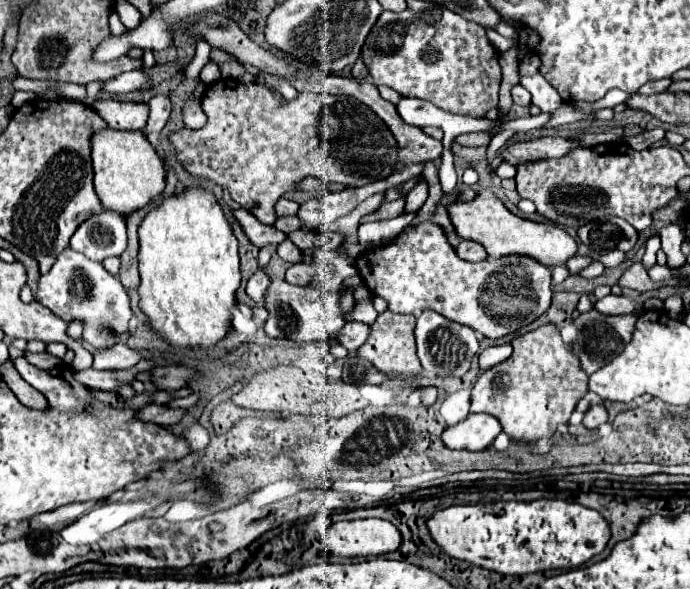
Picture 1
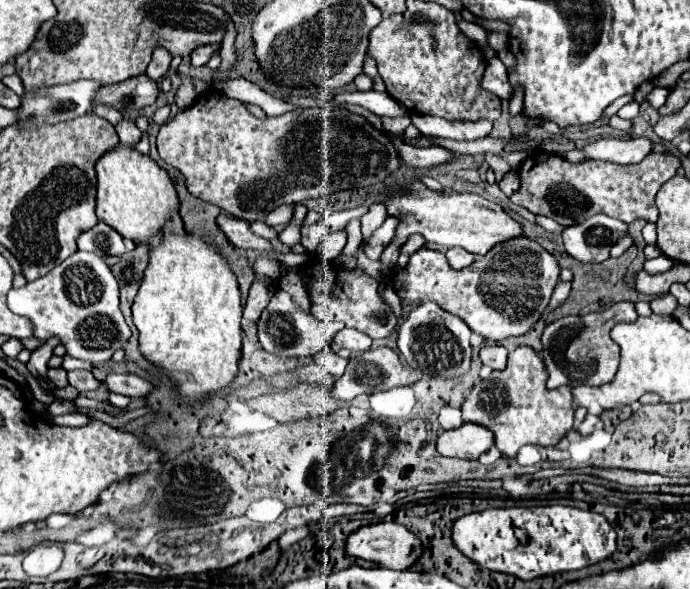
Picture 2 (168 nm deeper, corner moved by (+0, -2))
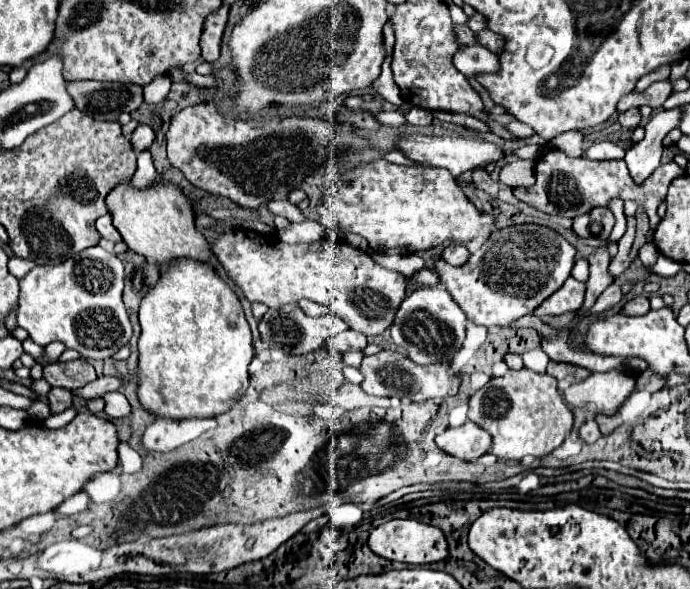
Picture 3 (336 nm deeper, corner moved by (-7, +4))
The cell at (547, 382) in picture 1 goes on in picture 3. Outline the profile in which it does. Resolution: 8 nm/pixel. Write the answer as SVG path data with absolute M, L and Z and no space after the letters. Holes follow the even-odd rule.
M529 368L509 370L503 378L493 378L477 390L469 398L469 420L491 434L491 454L507 462L521 462L523 456L543 458L551 454L573 428L573 412L557 390L557 380L547 374L539 376Z

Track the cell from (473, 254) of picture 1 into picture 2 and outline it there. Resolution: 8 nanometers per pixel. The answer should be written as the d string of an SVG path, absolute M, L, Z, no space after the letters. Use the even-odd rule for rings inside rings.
M450 248L450 250L446 252L446 256L448 256L450 266L456 268L456 270L466 268L466 266L470 266L470 264L476 260L476 254L472 254L472 252L464 252L464 250L460 250L460 248Z

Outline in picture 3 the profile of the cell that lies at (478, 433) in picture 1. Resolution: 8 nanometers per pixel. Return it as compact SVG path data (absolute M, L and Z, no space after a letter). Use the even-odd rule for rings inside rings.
M465 422L459 428L447 428L443 434L435 438L435 444L445 452L459 460L471 462L491 450L491 436L483 432L483 428Z

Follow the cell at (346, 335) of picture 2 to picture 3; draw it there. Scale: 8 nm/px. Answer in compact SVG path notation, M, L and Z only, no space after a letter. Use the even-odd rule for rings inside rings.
M345 330L327 340L327 348L331 354L345 354L349 350L363 350L367 346L367 338L355 330Z

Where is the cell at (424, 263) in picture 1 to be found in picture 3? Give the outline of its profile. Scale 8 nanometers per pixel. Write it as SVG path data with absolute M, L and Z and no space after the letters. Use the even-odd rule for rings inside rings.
M519 224L495 230L485 244L471 254L465 266L449 266L441 258L435 270L441 284L451 292L465 316L483 326L509 326L513 320L531 314L543 300L563 286L575 264L577 250L555 230L539 224Z

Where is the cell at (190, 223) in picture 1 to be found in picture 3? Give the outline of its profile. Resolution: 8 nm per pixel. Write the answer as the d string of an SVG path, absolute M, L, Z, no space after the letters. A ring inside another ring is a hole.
M181 258L173 260L161 274L157 286L141 300L139 308L139 362L137 362L137 398L141 406L159 418L213 418L223 414L239 400L249 386L247 366L253 360L251 330L235 292L203 262Z

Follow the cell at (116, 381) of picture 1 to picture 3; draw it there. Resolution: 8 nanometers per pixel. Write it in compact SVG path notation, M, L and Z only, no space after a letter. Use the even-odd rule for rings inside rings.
M75 360L75 362L55 362L55 364L45 366L43 378L51 386L75 390L95 380L97 374L95 374L95 368L87 360Z

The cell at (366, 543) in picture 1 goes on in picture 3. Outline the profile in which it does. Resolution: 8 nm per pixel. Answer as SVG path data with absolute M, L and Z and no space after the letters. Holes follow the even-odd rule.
M391 520L379 528L375 528L369 536L369 548L387 560L405 562L411 566L423 566L423 564L435 564L447 558L447 540L445 534L429 524L421 524L417 520Z

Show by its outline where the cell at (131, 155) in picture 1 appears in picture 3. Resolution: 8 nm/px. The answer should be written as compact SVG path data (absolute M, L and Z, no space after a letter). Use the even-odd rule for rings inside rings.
M163 180L145 190L135 190L131 184L119 184L109 192L107 206L113 216L113 224L129 250L145 258L155 258L161 270L165 270L175 258L193 258L209 264L213 254L211 246L195 228L191 200L175 184Z

